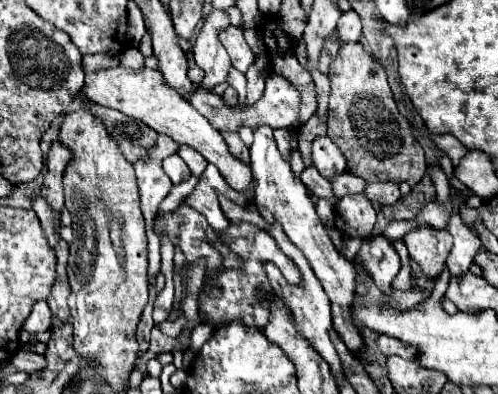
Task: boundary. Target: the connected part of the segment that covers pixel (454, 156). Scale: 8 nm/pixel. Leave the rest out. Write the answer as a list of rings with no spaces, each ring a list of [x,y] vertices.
[[[430,133],[430,139],[434,141],[434,145],[438,147],[438,149],[442,149],[444,153],[448,153],[450,155],[450,159],[452,159],[452,163],[454,163],[454,167],[458,165],[458,161],[462,159],[462,155],[468,151],[454,135],[450,135],[450,133],[442,133],[442,135],[436,135],[436,133]]]

